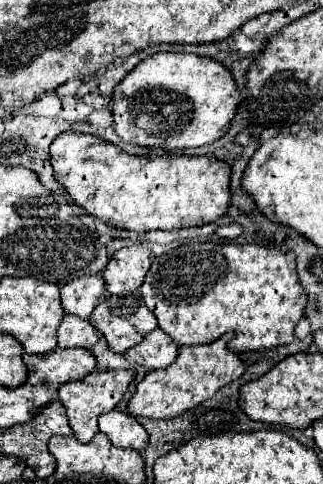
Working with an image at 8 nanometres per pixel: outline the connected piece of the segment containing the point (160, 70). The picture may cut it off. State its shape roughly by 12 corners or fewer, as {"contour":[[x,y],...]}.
{"contour":[[156,53],[114,87],[114,129],[170,153],[228,133],[220,61]]}

